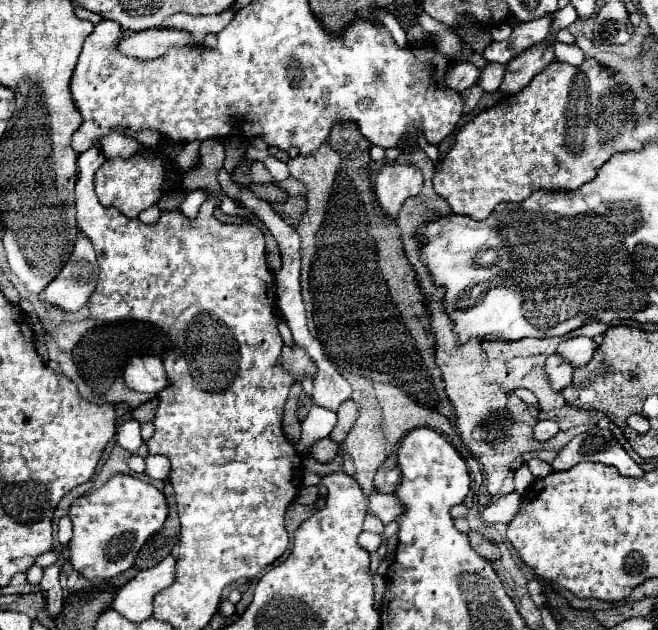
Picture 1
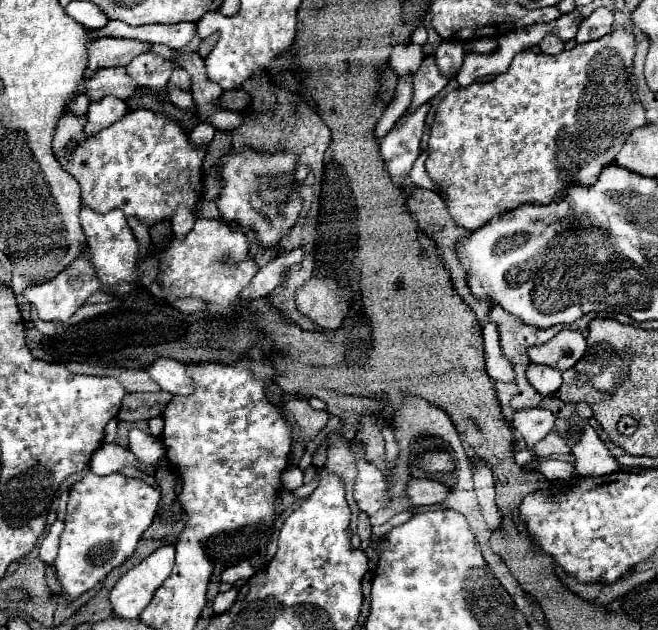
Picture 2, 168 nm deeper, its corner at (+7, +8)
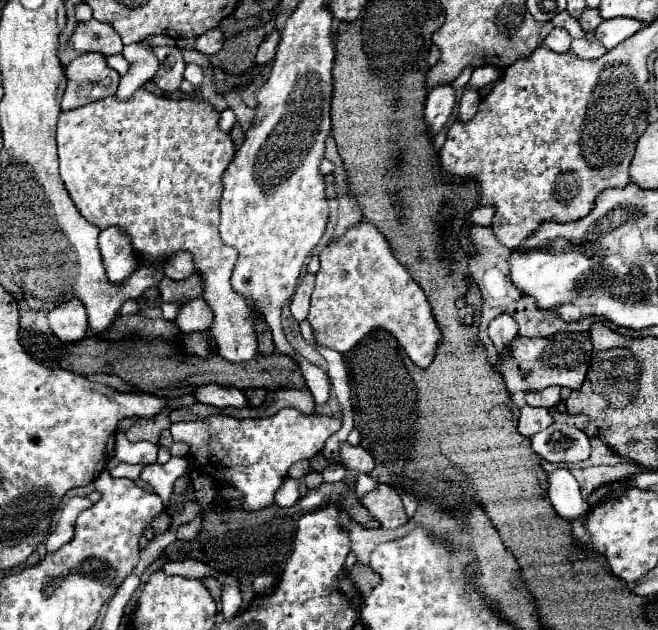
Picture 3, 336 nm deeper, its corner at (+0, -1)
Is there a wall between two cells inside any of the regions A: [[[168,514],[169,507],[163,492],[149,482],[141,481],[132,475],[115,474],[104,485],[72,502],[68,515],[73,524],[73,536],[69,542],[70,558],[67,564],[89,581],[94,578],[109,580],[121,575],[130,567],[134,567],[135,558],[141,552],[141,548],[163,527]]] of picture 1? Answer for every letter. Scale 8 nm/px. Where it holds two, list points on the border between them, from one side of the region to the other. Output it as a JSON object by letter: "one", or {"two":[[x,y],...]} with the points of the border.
{"A":"one"}

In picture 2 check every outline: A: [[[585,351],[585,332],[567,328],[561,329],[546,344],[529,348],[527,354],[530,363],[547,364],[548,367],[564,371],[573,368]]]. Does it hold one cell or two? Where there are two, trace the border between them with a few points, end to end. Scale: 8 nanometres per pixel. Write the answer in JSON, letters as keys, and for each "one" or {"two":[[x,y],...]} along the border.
{"A":"one"}

